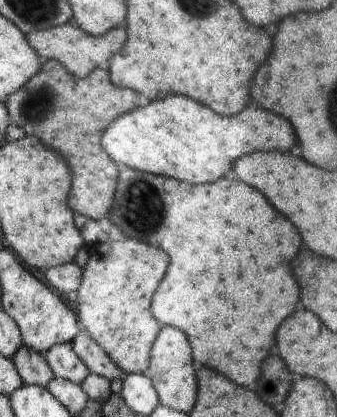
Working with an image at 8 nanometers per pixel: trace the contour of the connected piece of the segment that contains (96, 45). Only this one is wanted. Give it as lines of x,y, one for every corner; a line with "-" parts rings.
66,23
46,30
32,31
26,34
28,44
44,59
60,61
69,73
84,78
95,68
105,66
111,55
123,47
123,39
127,39
125,29
111,29
109,33
92,36
84,32
78,25

